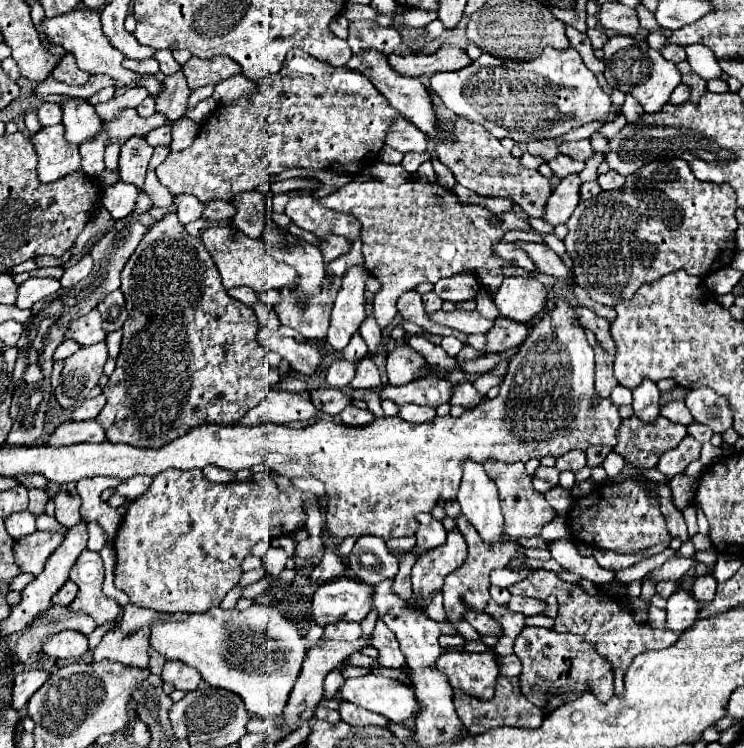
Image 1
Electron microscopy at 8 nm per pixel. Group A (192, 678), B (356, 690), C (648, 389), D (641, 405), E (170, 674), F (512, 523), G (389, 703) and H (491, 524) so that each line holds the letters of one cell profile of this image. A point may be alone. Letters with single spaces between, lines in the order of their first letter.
A E
B G
C D
F
H

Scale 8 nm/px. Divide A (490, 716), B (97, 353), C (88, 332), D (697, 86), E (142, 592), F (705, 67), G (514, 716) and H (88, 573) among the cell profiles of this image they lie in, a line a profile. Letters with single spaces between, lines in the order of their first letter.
A G
B
C
D
E
F
H

